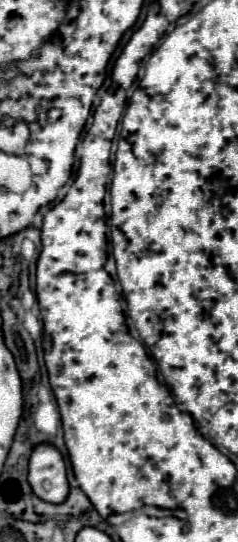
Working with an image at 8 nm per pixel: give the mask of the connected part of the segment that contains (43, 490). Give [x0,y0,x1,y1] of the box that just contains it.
[29,442,69,504]

